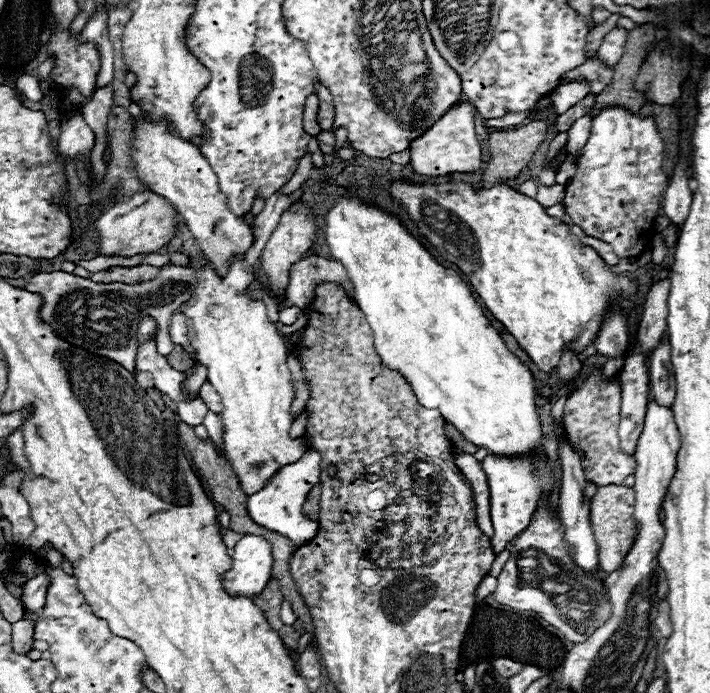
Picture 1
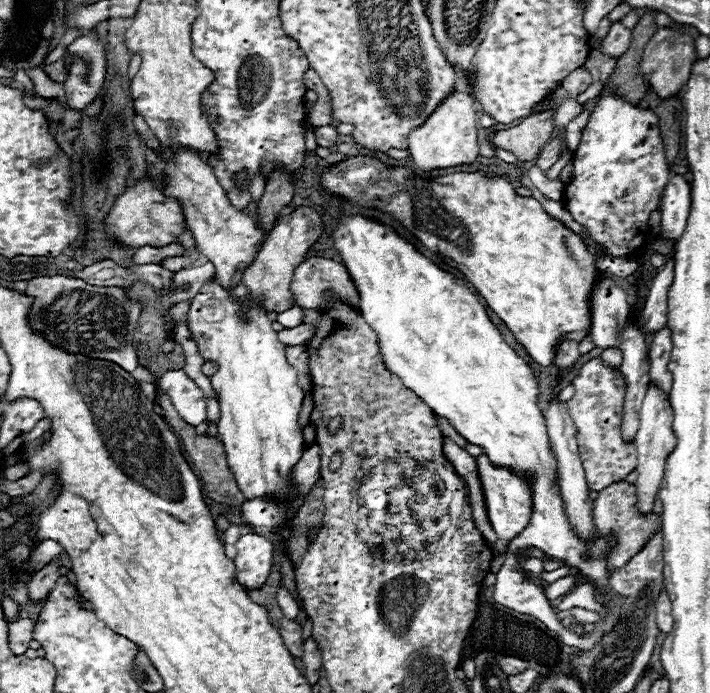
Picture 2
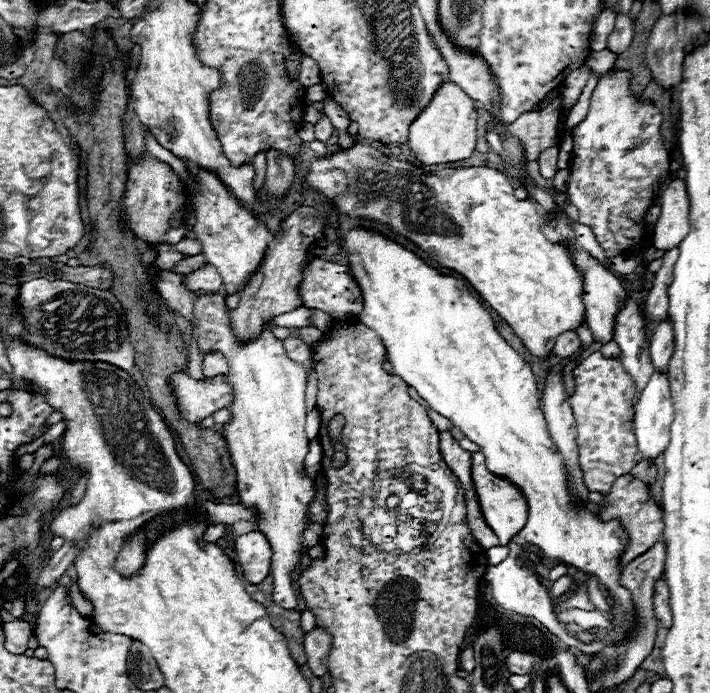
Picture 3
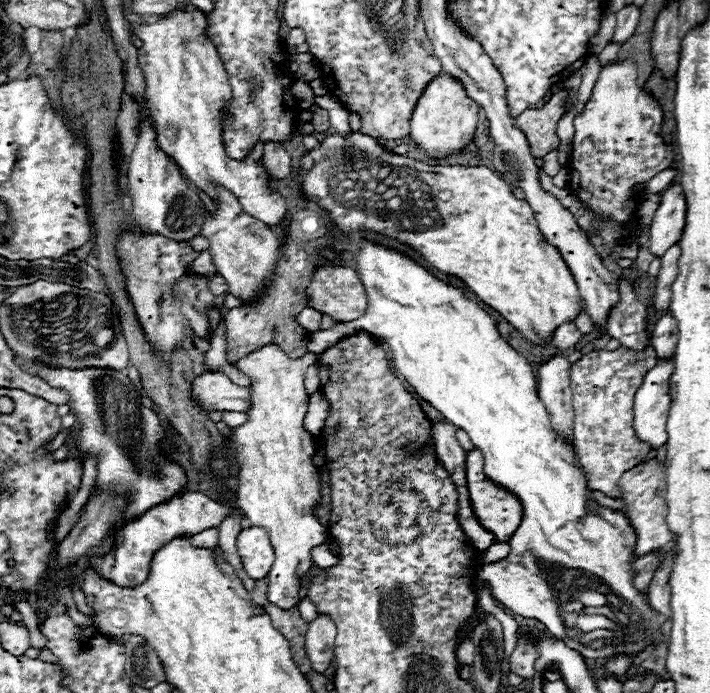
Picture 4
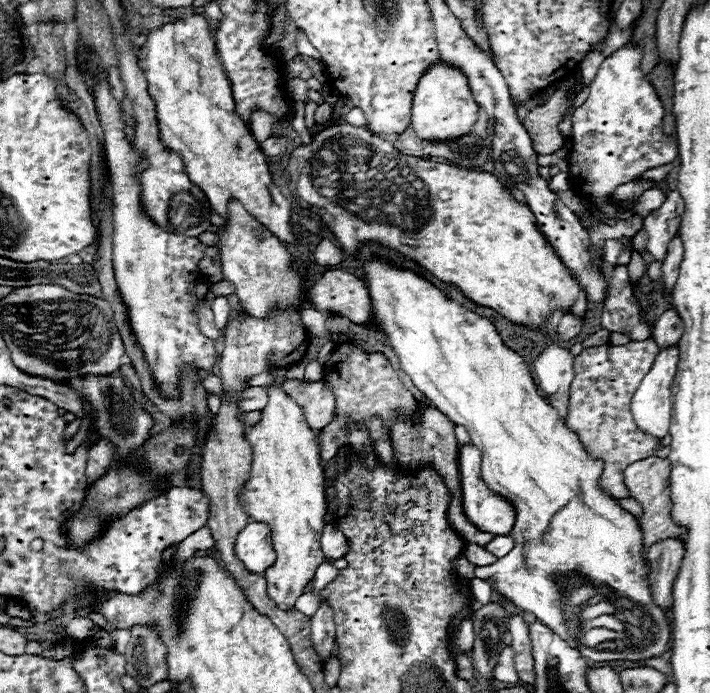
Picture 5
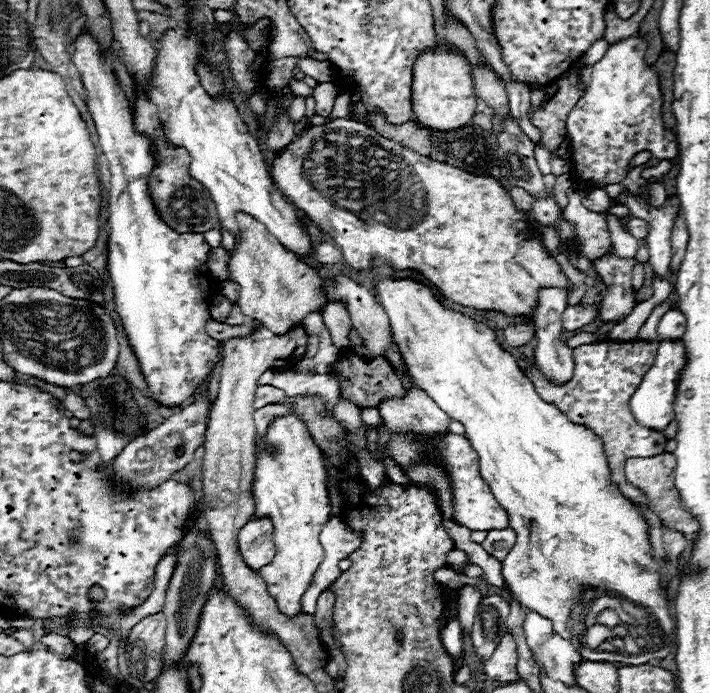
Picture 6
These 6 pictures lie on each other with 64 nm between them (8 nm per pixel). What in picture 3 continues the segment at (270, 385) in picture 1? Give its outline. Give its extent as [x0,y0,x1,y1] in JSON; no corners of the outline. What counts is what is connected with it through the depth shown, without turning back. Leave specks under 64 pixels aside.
[194,292,322,610]

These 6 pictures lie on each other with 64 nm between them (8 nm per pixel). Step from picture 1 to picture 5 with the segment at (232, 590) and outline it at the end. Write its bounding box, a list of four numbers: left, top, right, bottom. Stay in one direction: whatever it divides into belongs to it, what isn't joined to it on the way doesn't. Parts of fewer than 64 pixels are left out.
[236,522,276,574]

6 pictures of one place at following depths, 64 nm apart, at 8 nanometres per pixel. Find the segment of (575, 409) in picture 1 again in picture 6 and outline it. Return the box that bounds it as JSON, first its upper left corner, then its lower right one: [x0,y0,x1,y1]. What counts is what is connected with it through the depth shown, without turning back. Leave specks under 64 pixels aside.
[526,340,664,504]

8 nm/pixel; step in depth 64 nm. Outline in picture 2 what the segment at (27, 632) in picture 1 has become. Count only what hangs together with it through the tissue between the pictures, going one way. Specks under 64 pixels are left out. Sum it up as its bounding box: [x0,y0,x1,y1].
[8,618,34,654]

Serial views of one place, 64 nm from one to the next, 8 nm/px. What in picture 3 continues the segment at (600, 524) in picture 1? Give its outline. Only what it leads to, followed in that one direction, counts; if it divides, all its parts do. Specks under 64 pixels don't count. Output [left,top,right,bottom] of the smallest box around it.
[598,474,664,564]

